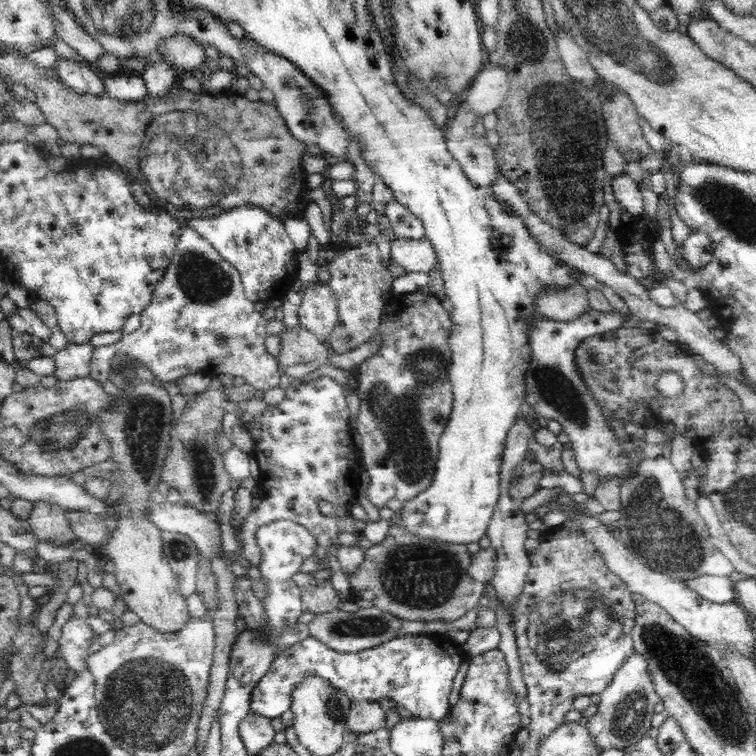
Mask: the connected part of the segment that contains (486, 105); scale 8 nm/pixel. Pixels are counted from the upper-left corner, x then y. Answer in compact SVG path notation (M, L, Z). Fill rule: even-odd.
M487 63L463 93L462 99L470 111L483 118L498 110L509 91L509 81L504 68Z

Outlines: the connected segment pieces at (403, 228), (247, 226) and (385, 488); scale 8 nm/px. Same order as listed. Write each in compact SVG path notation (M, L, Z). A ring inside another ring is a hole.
M391 201L386 205L384 215L388 218L393 235L397 239L412 239L423 241L427 239L427 232L424 223L420 218L408 211L408 207Z
M245 204L242 207L234 207L233 210L224 211L220 215L199 217L186 222L200 238L204 238L214 250L224 258L229 265L238 269L244 285L245 295L252 302L266 302L272 298L283 298L294 279L297 278L297 258L300 251L286 233L284 222L270 215L262 207L253 204Z
M422 291L398 296L392 294L383 309L377 332L382 335L381 349L350 370L359 376L355 392L360 407L355 430L360 436L358 449L361 459L370 476L365 494L378 509L392 498L408 502L432 482L439 453L439 438L453 408L453 388L448 380L451 365L448 337L451 337L452 320L449 312L442 307L441 299L431 292L424 294Z

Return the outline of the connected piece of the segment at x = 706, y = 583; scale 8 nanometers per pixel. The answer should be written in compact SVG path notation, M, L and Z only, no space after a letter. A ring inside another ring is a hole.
M702 575L684 581L684 585L694 590L699 597L718 604L736 601L735 584L725 576Z

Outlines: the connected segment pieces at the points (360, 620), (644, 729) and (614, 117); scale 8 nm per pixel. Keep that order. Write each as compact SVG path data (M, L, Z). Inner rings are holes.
M360 607L356 612L347 612L340 609L325 611L316 615L308 624L310 635L326 644L332 650L342 654L356 653L364 649L371 649L383 642L392 640L402 628L402 619L378 607Z
M634 653L616 672L612 683L600 694L602 700L598 704L598 712L587 723L600 752L610 748L624 750L639 742L652 728L651 719L656 712L654 709L659 697L655 692L653 675L646 664L644 656Z
M614 93L602 105L608 140L614 140L617 150L629 162L642 160L654 150L642 135L638 114L624 93Z

